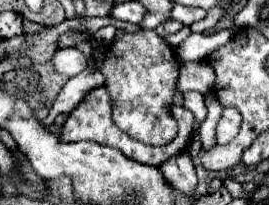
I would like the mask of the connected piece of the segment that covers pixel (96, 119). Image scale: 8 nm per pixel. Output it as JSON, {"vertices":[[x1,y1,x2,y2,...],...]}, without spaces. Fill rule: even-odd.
{"vertices":[[97,87,93,91,89,91,85,95,85,99,79,103,77,109,71,111,71,115,67,117,65,125,63,125,63,133,61,133,61,141,63,143,75,143,75,141,95,141,95,143,101,143,101,145,109,145,109,147,115,147,119,149,125,157,133,159,133,161,139,161,139,163,145,163,145,165,153,165,153,167,159,167,163,161,167,161,171,155,175,155,177,151,185,149,191,141,191,131,193,131,193,113,187,111,185,107,177,107,173,105,171,107,171,115,175,117,175,121,179,123,179,133,177,137,167,143,167,145,161,145,161,147,153,147,153,145,145,145,145,143,139,143,137,139,129,137,125,131,121,131,113,119,111,119,111,113,113,113,113,99,109,95,109,91,105,87]]}

